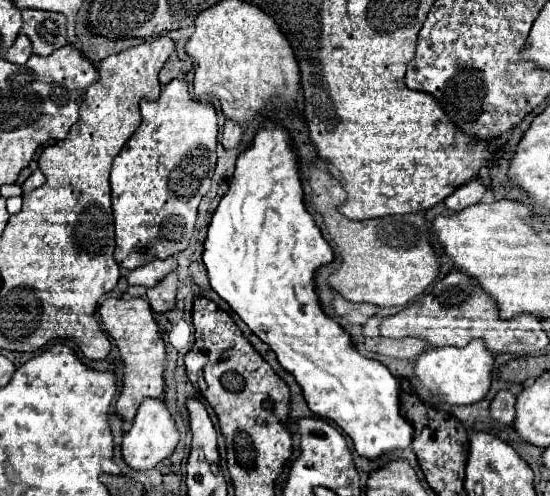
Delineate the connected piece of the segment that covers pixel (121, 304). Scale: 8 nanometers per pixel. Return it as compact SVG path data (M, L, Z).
M109 297L101 303L99 315L101 315L101 323L103 323L105 331L115 339L121 359L123 359L123 389L115 403L115 413L121 419L131 421L143 399L147 399L147 397L161 399L163 397L165 343L159 337L159 329L157 329L157 323L155 323L155 317L153 317L153 311L151 311L147 299L139 299L139 297L113 299L113 297Z

